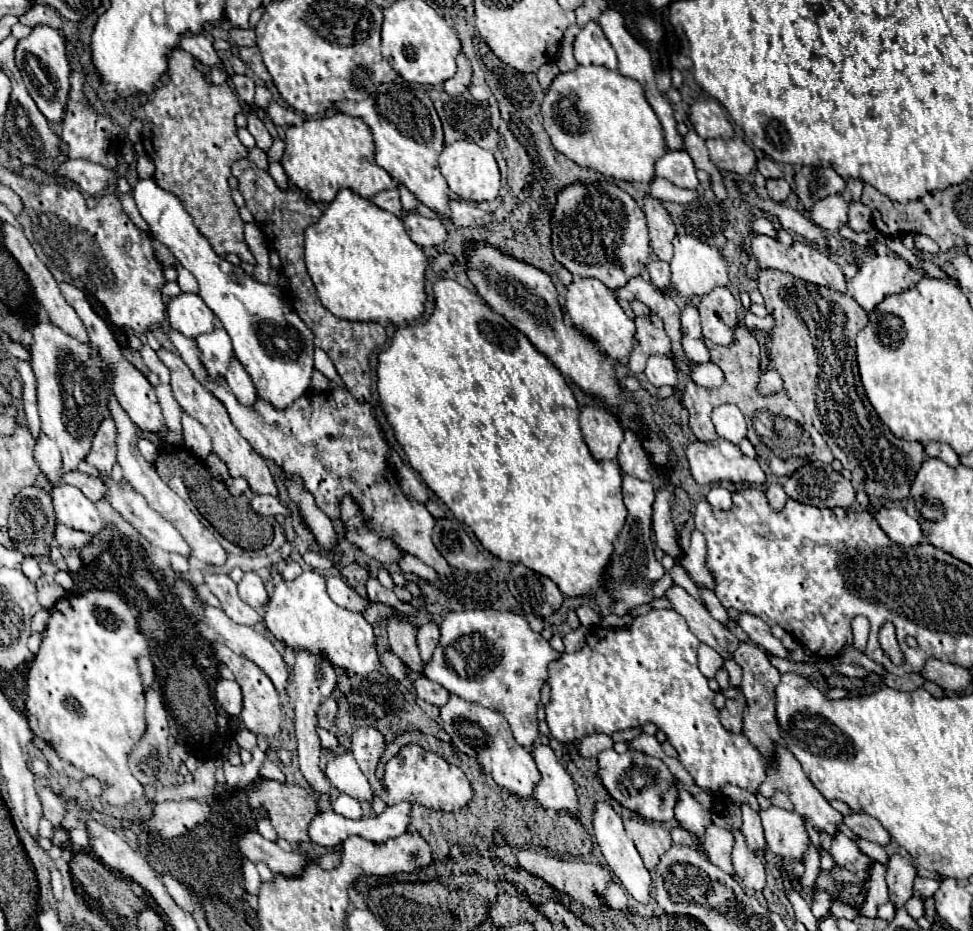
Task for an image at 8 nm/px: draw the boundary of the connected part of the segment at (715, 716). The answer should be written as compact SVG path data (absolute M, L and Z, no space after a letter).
M651 609L645 615L635 617L629 629L597 629L587 637L583 649L575 653L561 653L549 663L547 683L551 687L551 703L547 705L547 725L551 735L561 743L577 741L585 735L605 733L641 727L647 721L655 723L659 731L667 735L667 741L675 747L679 763L689 771L695 785L707 791L711 797L721 793L721 787L731 783L751 793L757 793L765 779L765 767L761 767L761 755L749 747L745 735L733 735L719 723L719 711L713 705L715 693L709 691L707 677L697 667L699 639L689 631L685 619L673 609Z

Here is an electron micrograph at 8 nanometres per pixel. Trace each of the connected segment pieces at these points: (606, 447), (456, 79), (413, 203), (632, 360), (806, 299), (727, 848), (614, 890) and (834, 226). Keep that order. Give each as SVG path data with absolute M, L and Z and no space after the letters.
M583 407L581 431L595 461L611 461L617 457L623 429L607 407Z
M459 53L459 57L457 57L457 73L443 83L443 89L445 89L445 93L455 97L455 95L461 95L463 91L467 91L469 83L471 83L471 63L463 53Z
M399 185L399 191L401 191L401 203L403 203L403 209L405 211L413 211L415 207L417 207L417 199L415 199L415 195L407 189L407 187L403 187L403 185Z
M655 315L651 317L635 317L635 343L629 355L627 367L633 373L643 373L645 363L651 355L671 357L671 343L665 335L661 319Z
M759 269L757 285L759 285L759 293L765 299L767 311L775 317L775 327L771 331L773 335L771 357L775 369L783 377L783 389L795 401L805 421L811 423L823 435L833 457L839 459L843 467L851 471L851 483L855 491L865 491L871 497L889 499L889 501L907 499L911 483L921 463L925 461L925 449L921 443L897 439L879 419L879 415L875 413L863 391L855 361L855 335L867 325L867 313L847 293L831 291L827 287L817 287L813 283L807 283L789 273L781 273L777 269Z
M709 825L705 831L705 851L707 851L707 859L717 865L719 869L723 869L729 875L735 875L733 865L731 865L731 851L733 851L733 831L727 829L719 829L717 825Z
M615 881L609 885L605 899L607 899L607 905L609 905L611 909L619 909L619 911L627 909L627 895L625 895L623 887L621 887L619 883L615 883Z
M840 194L829 195L829 199L821 199L821 203L817 203L813 211L805 211L805 215L819 227L823 227L828 235L835 237L837 229L847 225L848 207Z

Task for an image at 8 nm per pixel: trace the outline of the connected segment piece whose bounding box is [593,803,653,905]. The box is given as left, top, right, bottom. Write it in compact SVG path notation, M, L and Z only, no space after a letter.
M597 803L595 807L595 815L593 815L593 827L595 827L595 839L603 851L603 857L605 857L605 863L613 869L613 873L619 877L621 885L633 895L635 901L639 903L649 903L649 895L651 895L651 885L653 885L653 879L649 875L649 871L645 869L643 861L641 861L641 855L639 851L635 849L633 841L625 835L625 829L623 829L623 821L621 817L605 803Z

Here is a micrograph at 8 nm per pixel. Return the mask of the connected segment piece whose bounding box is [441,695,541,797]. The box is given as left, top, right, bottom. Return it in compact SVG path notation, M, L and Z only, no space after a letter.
M451 695L449 703L441 707L441 725L451 735L451 743L455 749L467 753L469 757L475 755L475 759L481 763L483 771L491 773L493 781L511 793L519 797L531 797L535 785L541 781L541 773L533 761L533 755L521 747L509 729L509 723L505 717L497 711L491 711L487 707L481 707L477 703L463 701L457 695Z

